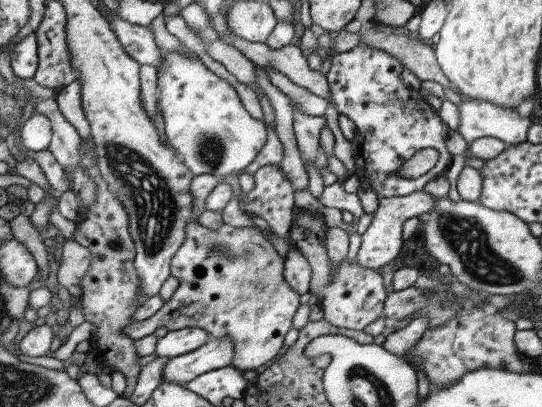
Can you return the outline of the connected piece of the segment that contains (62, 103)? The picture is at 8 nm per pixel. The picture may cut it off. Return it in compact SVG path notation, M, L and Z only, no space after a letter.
M74 80L67 86L60 88L59 92L56 92L54 101L58 111L74 127L78 137L86 139L86 141L91 139L90 126L80 105L80 84L78 81Z

